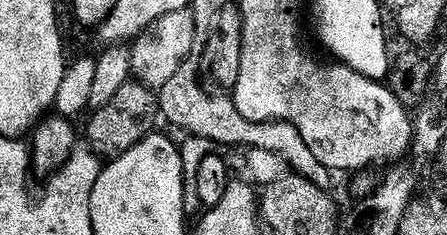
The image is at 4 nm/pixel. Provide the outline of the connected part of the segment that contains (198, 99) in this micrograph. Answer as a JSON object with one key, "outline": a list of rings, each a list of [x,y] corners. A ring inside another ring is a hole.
{"outline":[[[189,60],[174,72],[173,78],[158,91],[160,100],[160,112],[163,121],[173,122],[176,126],[181,126],[184,130],[189,130],[196,138],[209,138],[212,142],[221,142],[224,146],[244,146],[248,150],[265,150],[274,152],[282,156],[284,162],[291,167],[295,173],[300,174],[306,180],[314,184],[328,188],[331,187],[333,171],[327,170],[310,152],[310,144],[302,140],[298,128],[294,128],[288,122],[251,122],[238,112],[235,101],[231,97],[223,98],[223,93],[207,94],[200,87],[200,82],[196,79],[198,66],[195,61]]]}

